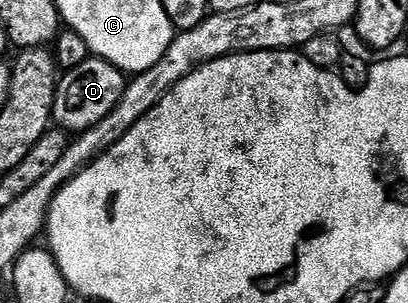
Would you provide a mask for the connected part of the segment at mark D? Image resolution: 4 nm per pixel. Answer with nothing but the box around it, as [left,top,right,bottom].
[51,55,128,135]

